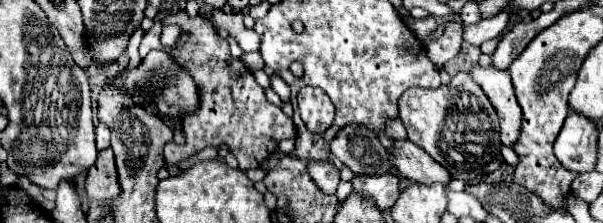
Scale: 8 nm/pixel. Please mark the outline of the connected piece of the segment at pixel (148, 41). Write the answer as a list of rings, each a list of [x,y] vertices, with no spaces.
[[[157,20],[154,22],[152,28],[150,28],[143,36],[140,46],[139,46],[139,54],[141,60],[145,58],[145,56],[151,50],[165,50],[166,47],[162,45],[160,41],[161,33],[157,33],[157,30],[161,30],[162,23]]]

